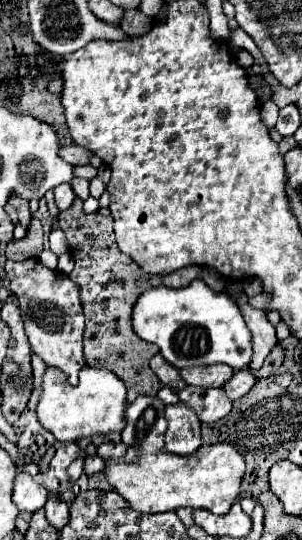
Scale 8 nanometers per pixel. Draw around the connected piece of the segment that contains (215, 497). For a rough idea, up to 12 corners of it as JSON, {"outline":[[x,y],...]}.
{"outline":[[229,443],[107,461],[139,513],[225,515],[245,461]]}

